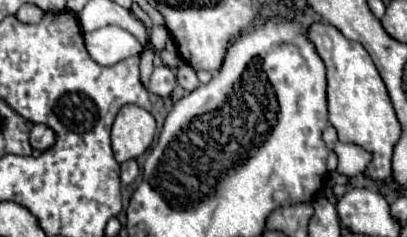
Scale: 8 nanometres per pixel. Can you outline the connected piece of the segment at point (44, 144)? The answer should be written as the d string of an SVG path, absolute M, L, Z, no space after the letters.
M35 124L31 128L31 146L39 152L45 152L55 144L55 132L45 124Z

